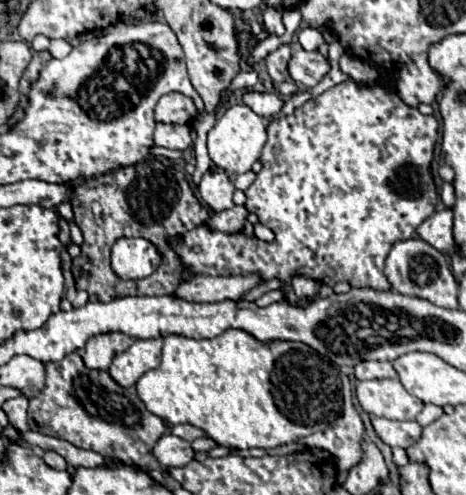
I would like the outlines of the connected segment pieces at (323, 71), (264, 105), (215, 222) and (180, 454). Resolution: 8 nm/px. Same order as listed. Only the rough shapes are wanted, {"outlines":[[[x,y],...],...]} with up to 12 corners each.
{"outlines":[[[298,48],[288,72],[294,82],[312,88],[330,72],[318,50]],[[246,92],[244,102],[260,116],[278,114],[284,106],[278,94]],[[246,206],[212,212],[206,226],[238,234],[248,218]],[[164,434],[152,448],[162,468],[186,466],[190,442]]]}

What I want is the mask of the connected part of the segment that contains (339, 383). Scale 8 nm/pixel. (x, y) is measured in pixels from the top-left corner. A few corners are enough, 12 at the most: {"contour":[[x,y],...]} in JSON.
{"contour":[[172,334],[136,382],[164,422],[276,448],[346,428],[348,376],[302,342]]}

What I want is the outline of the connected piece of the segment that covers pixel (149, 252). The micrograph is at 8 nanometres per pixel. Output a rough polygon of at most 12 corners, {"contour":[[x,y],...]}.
{"contour":[[120,238],[112,268],[122,280],[146,278],[158,250],[144,238]]}

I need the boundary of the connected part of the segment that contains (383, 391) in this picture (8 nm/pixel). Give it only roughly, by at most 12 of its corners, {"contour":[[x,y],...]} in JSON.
{"contour":[[364,380],[368,414],[414,420],[424,408],[398,380]]}

